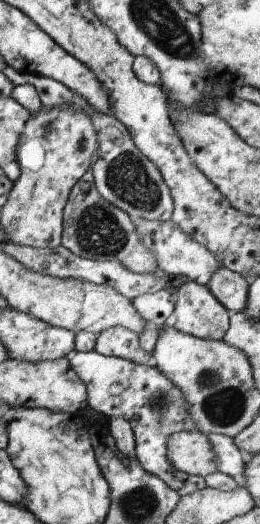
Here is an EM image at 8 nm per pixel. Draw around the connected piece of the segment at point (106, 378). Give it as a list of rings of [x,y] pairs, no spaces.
[[[95,349],[89,352],[72,350],[65,359],[85,387],[88,408],[109,419],[123,419],[130,426],[135,459],[144,471],[163,481],[178,497],[204,487],[203,478],[177,472],[165,457],[165,443],[171,433],[195,430],[177,385],[159,373],[154,364],[139,365],[119,357],[103,356]]]

